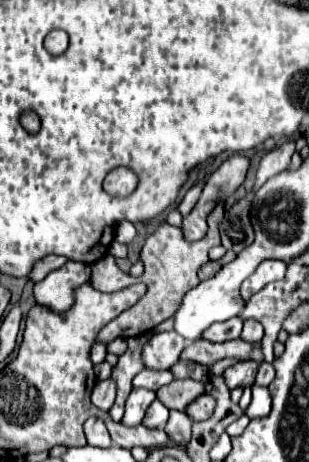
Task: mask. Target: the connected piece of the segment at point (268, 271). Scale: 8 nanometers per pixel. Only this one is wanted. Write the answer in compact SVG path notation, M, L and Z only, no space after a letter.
M263 260L257 270L241 284L240 294L243 300L249 300L255 292L259 292L265 284L281 280L285 276L287 264L283 260Z

